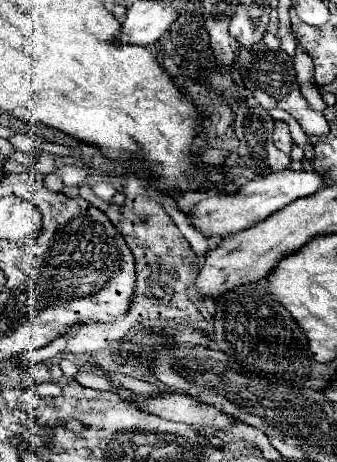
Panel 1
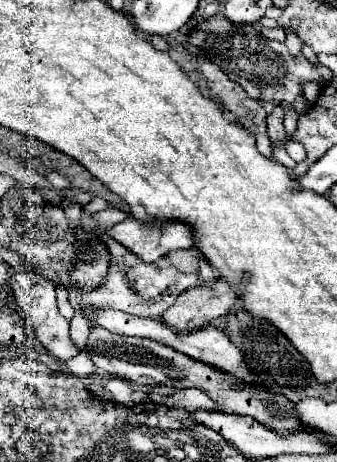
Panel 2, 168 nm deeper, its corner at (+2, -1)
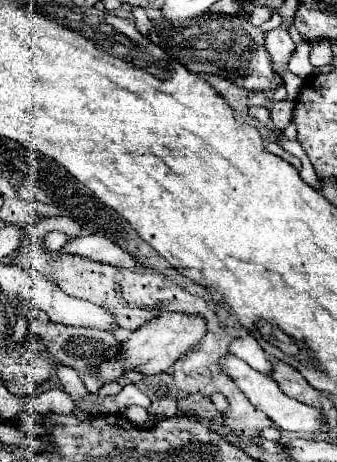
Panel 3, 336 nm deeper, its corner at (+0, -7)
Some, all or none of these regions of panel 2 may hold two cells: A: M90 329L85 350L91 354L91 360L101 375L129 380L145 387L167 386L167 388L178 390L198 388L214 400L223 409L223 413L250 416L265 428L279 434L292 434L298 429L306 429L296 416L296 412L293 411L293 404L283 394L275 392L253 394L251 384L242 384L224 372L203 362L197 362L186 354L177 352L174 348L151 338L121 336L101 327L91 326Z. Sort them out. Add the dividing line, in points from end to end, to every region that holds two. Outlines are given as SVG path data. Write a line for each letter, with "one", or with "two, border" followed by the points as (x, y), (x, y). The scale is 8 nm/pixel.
A: one

